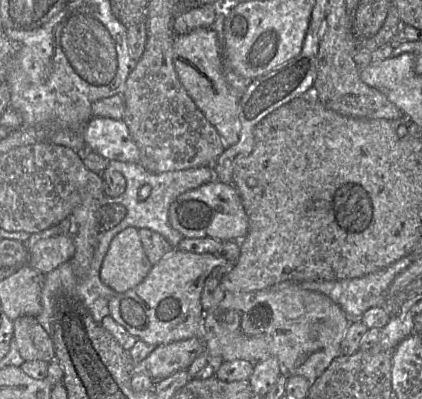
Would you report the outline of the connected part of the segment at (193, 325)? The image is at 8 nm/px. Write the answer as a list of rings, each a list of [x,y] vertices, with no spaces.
[[[173,249],[153,265],[145,279],[136,287],[119,293],[109,301],[111,317],[126,331],[148,344],[169,344],[175,341],[203,337],[200,298],[204,282],[212,270],[229,261],[219,254],[192,253]]]

